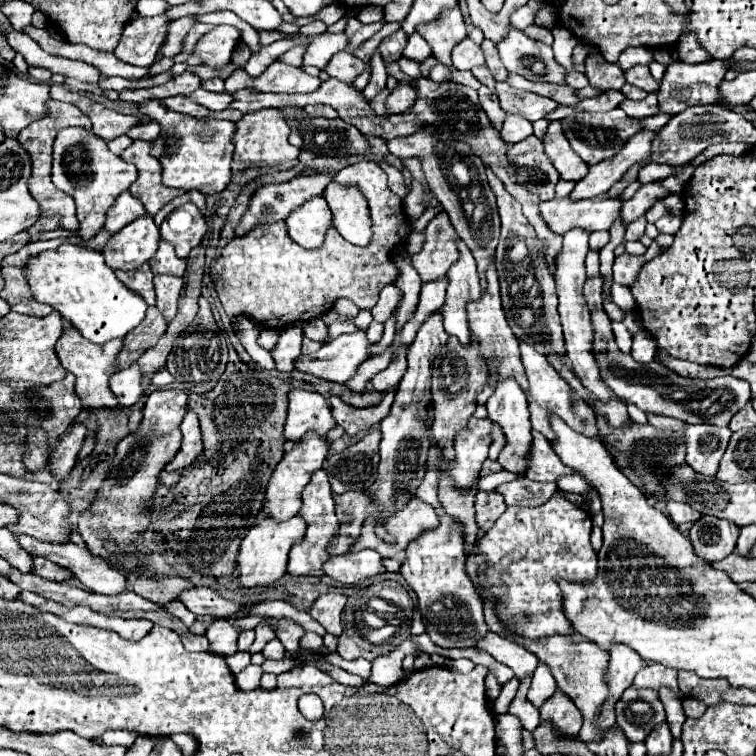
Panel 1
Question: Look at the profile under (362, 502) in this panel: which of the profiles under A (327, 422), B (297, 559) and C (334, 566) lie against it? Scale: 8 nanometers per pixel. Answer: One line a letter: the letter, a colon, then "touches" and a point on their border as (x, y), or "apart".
A: apart
B: touches (338, 525)
C: touches (339, 554)

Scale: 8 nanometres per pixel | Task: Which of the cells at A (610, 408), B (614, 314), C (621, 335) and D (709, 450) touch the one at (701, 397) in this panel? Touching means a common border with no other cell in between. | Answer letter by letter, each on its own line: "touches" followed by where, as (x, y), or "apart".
A: touches (620, 398)
B: touches (604, 308)
C: touches (616, 341)
D: touches (708, 423)

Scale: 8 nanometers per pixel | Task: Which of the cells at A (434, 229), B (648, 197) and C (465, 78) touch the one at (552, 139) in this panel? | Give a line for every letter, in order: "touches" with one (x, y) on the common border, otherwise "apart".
A: apart
B: apart
C: apart

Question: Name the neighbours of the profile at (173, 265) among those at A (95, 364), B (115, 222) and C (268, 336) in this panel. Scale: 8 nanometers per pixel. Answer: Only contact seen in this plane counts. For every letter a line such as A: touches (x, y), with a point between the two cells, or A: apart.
A: apart
B: apart
C: apart

